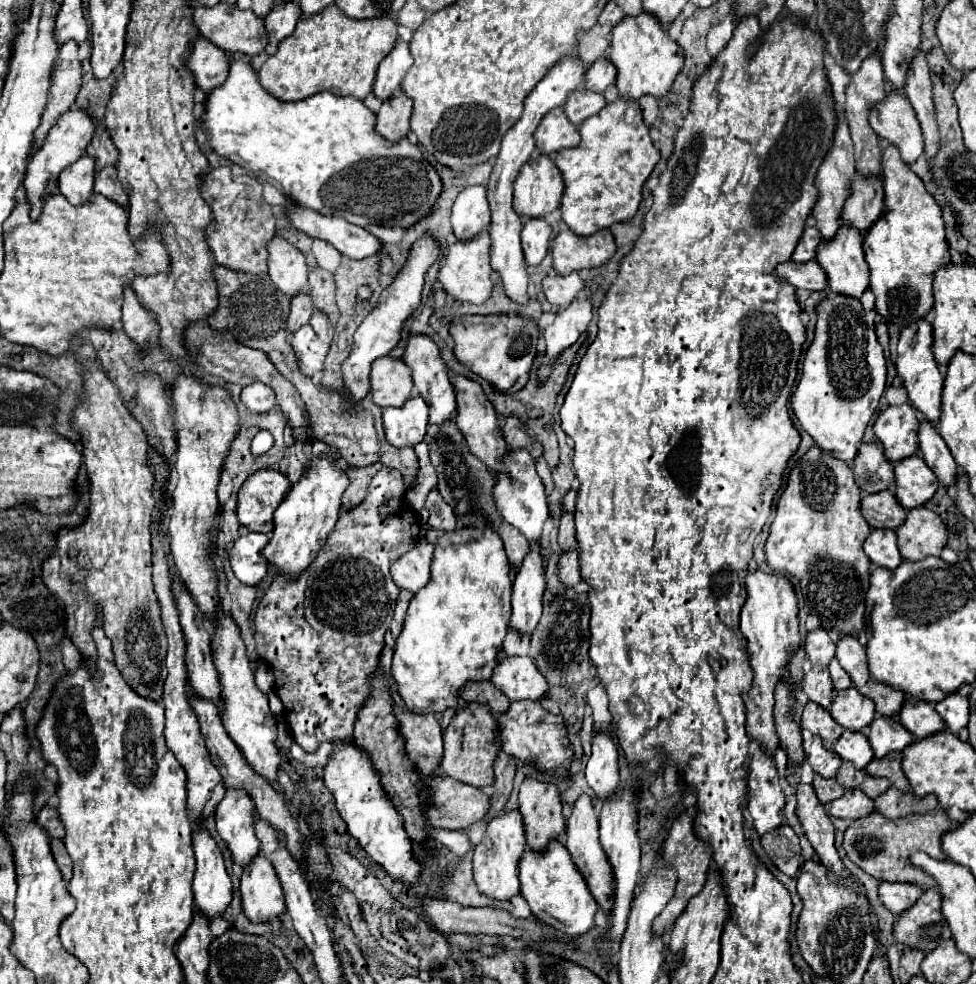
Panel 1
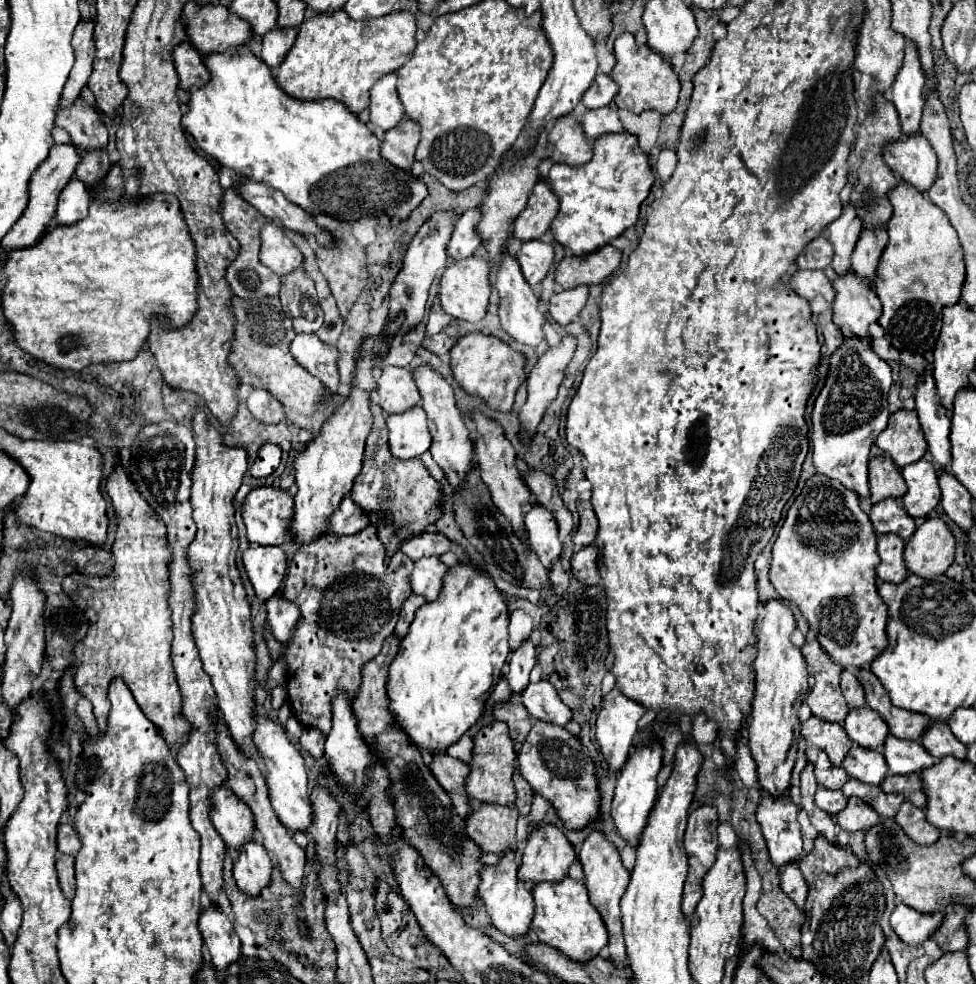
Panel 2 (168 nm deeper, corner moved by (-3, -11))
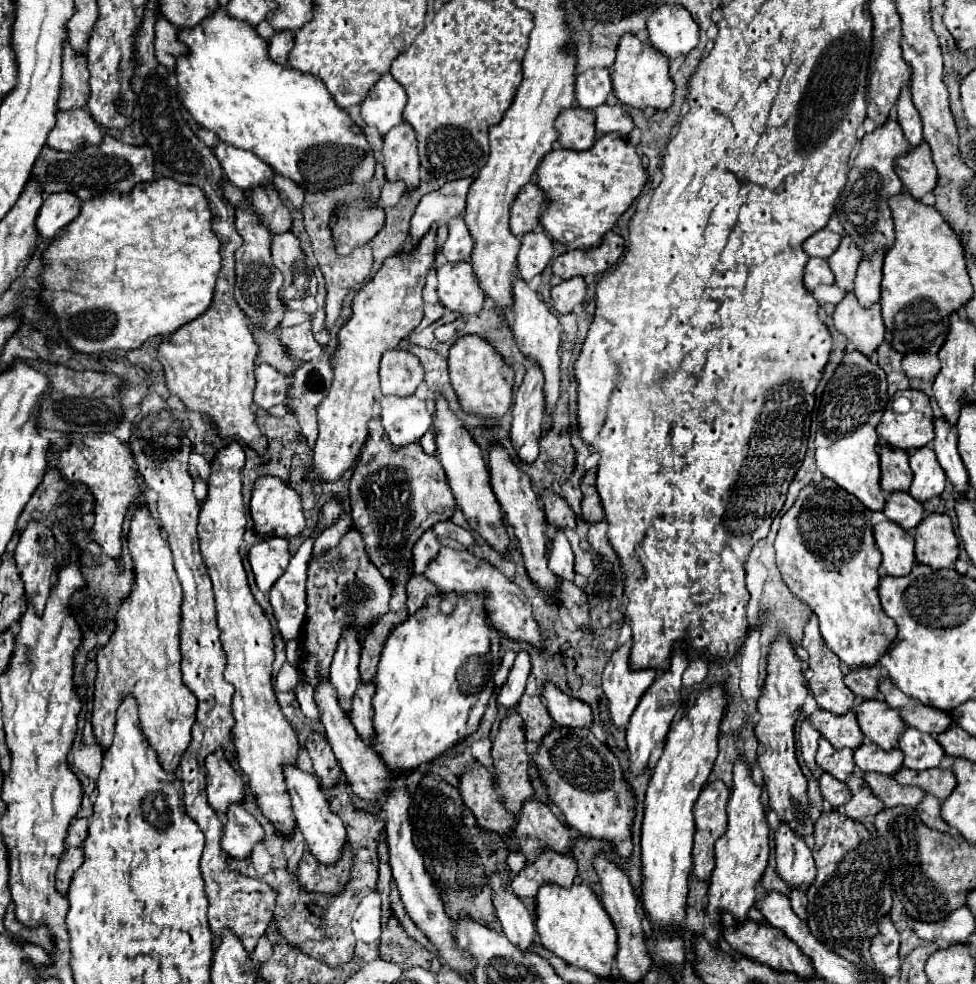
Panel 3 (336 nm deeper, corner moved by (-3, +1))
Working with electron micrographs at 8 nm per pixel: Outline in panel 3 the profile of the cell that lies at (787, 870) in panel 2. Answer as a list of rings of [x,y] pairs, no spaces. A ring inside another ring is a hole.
[[[792,888],[792,894],[790,894],[790,902],[792,902],[792,910],[796,912],[796,916],[800,916],[804,922],[808,920],[808,914],[806,914],[806,894],[800,892],[800,888]]]

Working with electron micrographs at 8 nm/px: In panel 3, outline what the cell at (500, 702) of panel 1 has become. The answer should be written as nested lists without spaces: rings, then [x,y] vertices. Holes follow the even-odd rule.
[[[524,694],[516,712],[524,718],[524,724],[526,724],[526,738],[530,742],[536,742],[540,744],[542,738],[552,730],[554,726],[554,720],[550,718],[548,710],[546,710],[546,704],[542,702],[540,696],[528,696]]]

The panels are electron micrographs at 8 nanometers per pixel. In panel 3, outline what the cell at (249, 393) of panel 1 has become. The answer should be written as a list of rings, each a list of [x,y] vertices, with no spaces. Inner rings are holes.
[[[268,364],[256,366],[256,390],[254,390],[254,404],[270,410],[276,404],[286,400],[288,378]]]

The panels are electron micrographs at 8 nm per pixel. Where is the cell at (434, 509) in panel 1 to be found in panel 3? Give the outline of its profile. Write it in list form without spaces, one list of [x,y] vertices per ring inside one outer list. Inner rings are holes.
[[[428,530],[424,532],[424,536],[414,544],[414,572],[416,574],[424,574],[424,570],[428,568],[428,564],[438,556],[440,550],[440,542],[438,536]]]

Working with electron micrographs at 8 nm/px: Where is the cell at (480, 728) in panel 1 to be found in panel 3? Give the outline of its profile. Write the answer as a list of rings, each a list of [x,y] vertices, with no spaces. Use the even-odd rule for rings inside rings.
[[[512,712],[508,714],[498,728],[496,740],[492,744],[492,756],[494,756],[494,776],[496,776],[496,784],[504,794],[506,800],[506,808],[512,814],[520,814],[522,804],[530,798],[534,798],[534,788],[530,784],[530,774],[528,774],[528,764],[530,764],[530,756],[526,754],[526,736],[524,736],[524,724],[520,714]]]

